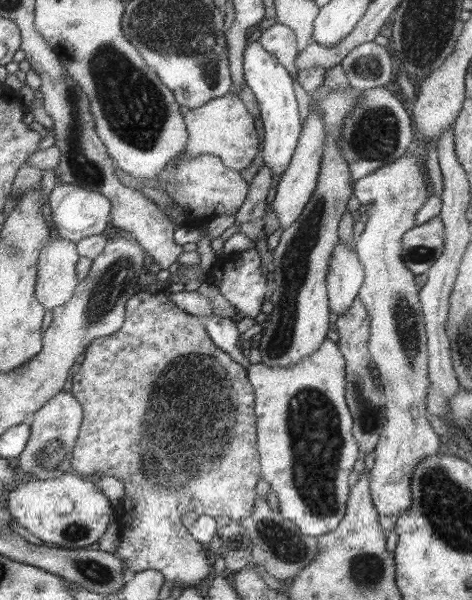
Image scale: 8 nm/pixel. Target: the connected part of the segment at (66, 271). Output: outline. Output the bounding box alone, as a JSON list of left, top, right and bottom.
[35,236,79,309]

